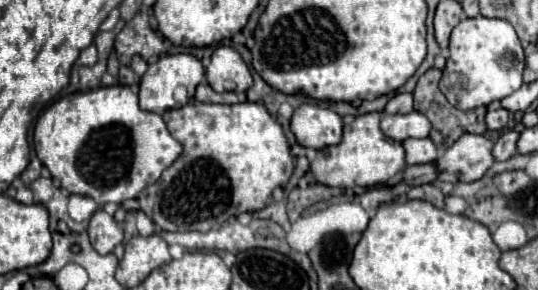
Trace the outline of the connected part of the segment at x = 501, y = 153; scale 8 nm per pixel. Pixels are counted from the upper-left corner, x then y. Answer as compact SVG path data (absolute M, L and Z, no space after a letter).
M505 131L505 133L497 139L497 143L495 143L495 147L493 147L495 159L497 159L497 161L505 161L505 159L513 157L513 155L517 153L517 139L519 139L519 133L517 133L517 131Z

